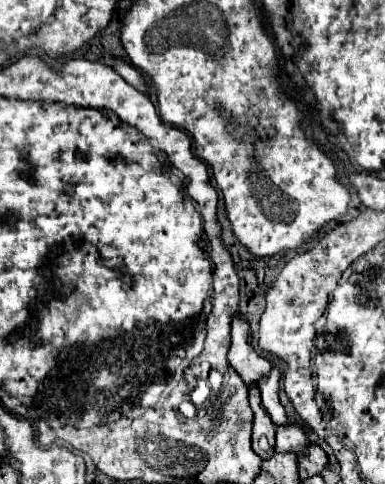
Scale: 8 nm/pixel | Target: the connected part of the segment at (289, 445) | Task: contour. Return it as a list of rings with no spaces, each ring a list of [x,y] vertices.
[[[292,423],[276,425],[276,451],[294,451],[300,453],[308,445],[304,431]]]

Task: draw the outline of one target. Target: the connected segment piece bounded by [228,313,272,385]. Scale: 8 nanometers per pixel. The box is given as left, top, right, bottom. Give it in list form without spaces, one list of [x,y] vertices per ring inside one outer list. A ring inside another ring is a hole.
[[[236,313],[232,321],[232,345],[228,351],[230,365],[240,373],[246,385],[256,385],[262,375],[270,371],[270,361],[256,353],[250,335],[250,323]]]

